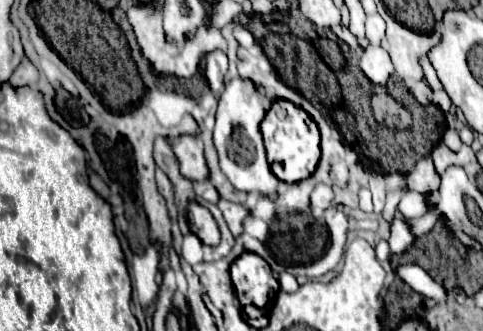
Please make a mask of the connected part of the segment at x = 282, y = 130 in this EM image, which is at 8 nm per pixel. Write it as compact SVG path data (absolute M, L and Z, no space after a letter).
M285 99L275 101L261 123L261 133L263 133L264 147L267 149L269 167L279 181L299 183L313 175L321 157L321 147L319 147L321 137L317 123L303 109L295 107L291 101Z

